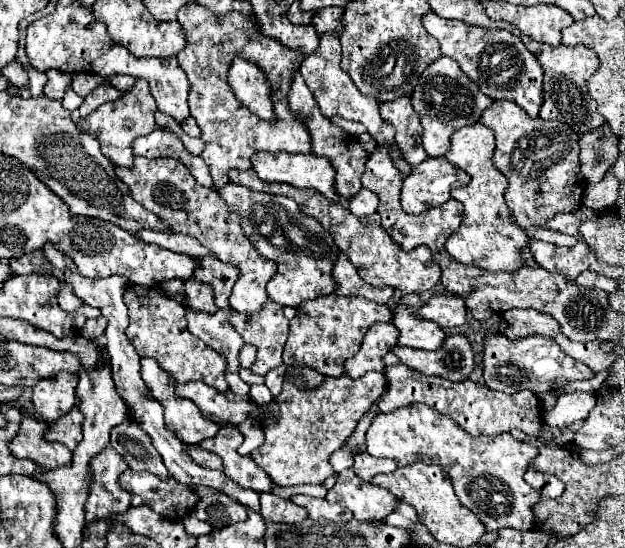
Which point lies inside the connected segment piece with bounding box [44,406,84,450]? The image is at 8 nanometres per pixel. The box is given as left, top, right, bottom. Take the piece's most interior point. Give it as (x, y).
(67, 429)

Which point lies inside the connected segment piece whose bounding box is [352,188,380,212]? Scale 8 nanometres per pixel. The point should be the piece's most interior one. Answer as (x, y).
(367, 200)

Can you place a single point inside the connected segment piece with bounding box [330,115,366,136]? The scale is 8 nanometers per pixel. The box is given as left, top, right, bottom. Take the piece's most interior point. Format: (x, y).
(349, 127)

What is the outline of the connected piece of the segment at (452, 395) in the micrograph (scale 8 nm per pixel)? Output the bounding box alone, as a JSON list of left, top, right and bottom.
[380,364,542,436]

